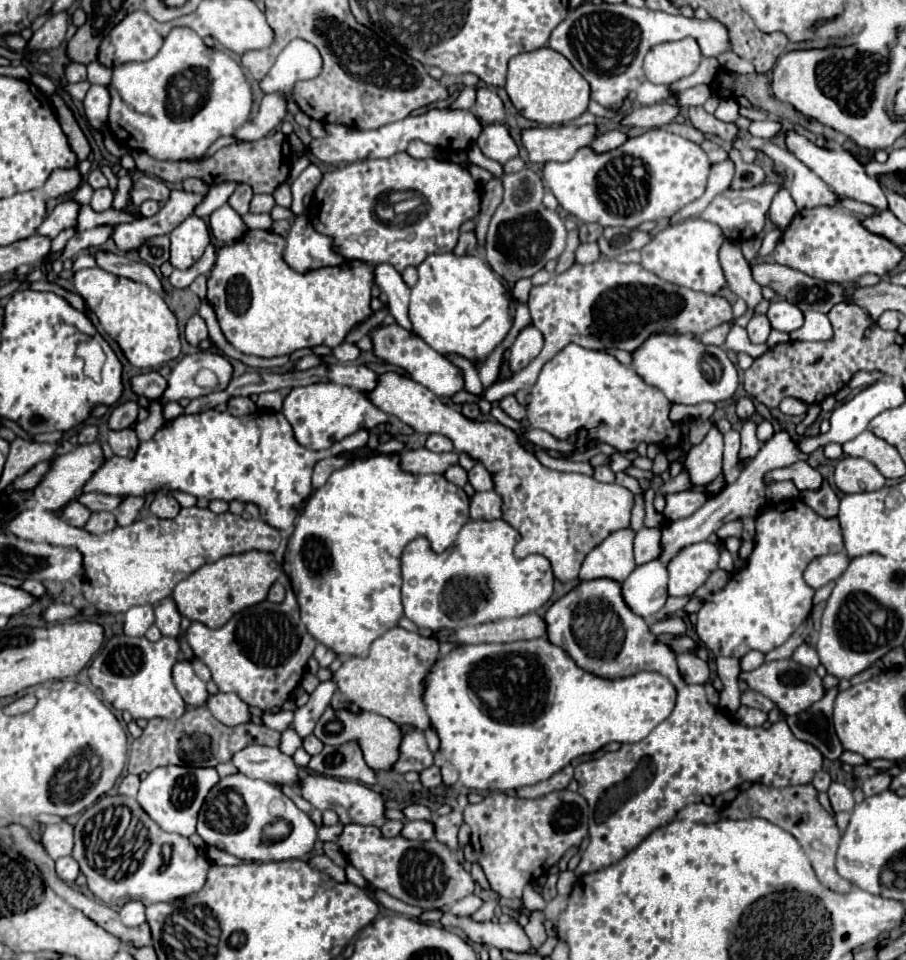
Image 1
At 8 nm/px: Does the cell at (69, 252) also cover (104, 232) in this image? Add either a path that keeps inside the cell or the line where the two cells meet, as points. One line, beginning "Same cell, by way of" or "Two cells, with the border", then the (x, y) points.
Same cell, by way of (100, 234)

